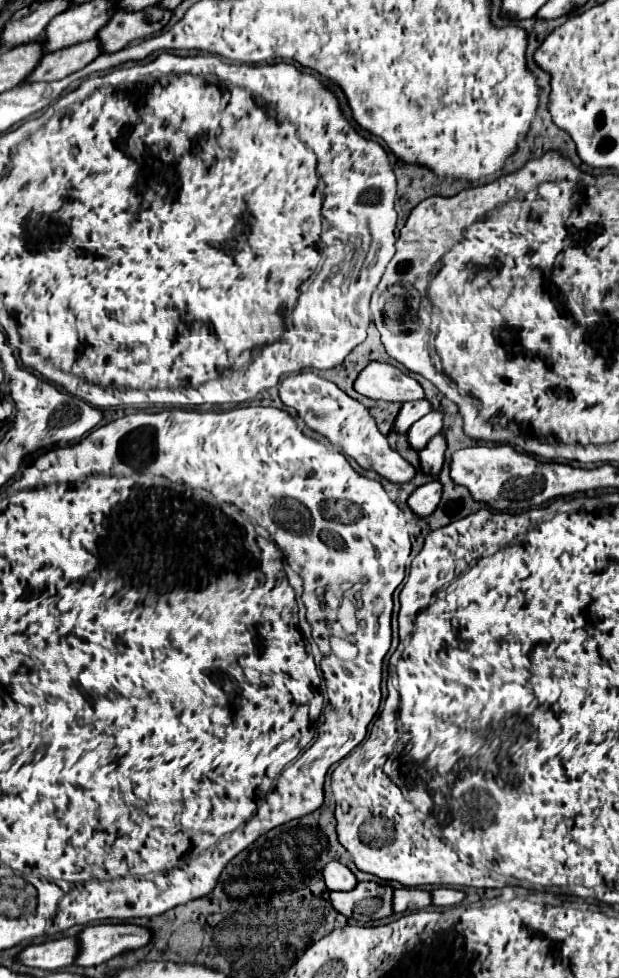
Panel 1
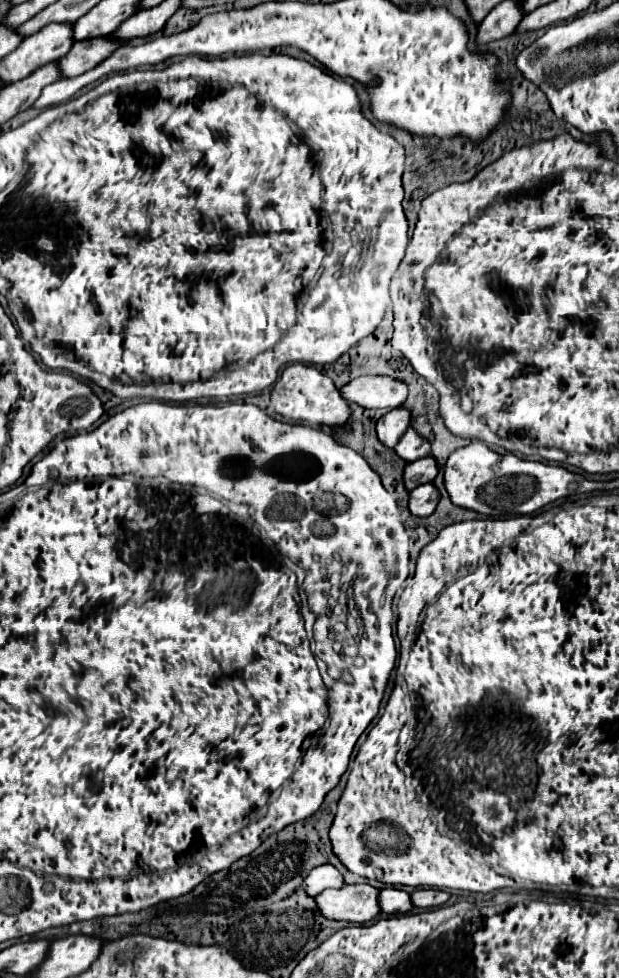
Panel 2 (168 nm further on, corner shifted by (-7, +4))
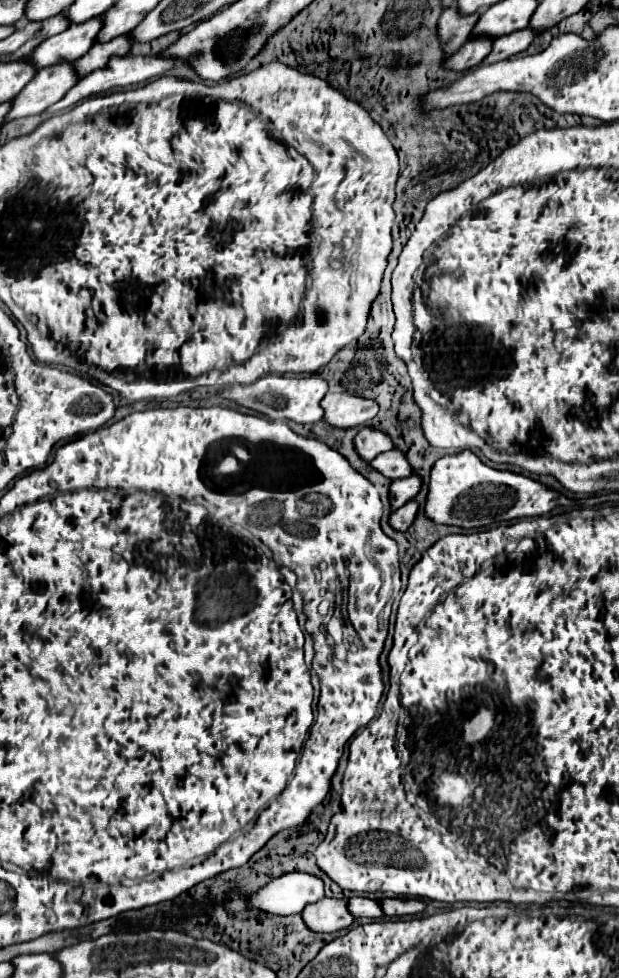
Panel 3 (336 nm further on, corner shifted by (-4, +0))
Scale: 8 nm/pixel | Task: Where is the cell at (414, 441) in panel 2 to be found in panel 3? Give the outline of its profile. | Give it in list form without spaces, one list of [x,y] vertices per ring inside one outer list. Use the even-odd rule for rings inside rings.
[[[390,449],[386,453],[380,453],[374,461],[370,461],[370,467],[378,473],[382,473],[386,479],[396,481],[412,475],[412,467],[406,461],[406,455],[398,449]]]

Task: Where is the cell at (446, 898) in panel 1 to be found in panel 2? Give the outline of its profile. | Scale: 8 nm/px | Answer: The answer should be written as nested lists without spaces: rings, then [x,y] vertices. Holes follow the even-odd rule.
[[[419,889],[411,893],[411,901],[415,907],[419,909],[427,909],[427,907],[437,907],[449,901],[449,893],[441,891],[441,889]]]

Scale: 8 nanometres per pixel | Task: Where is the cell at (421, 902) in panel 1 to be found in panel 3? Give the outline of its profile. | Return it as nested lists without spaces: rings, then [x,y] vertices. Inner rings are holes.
[[[350,897],[348,899],[348,913],[352,913],[352,917],[356,917],[356,919],[360,919],[360,917],[380,919],[380,917],[384,917],[378,901],[366,899],[366,897]]]

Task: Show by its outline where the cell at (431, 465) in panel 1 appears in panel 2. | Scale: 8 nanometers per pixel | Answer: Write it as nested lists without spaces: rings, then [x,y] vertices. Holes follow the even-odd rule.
[[[427,455],[419,461],[407,463],[407,467],[405,467],[405,487],[409,491],[415,489],[417,485],[431,483],[435,477],[437,477],[437,461],[431,455]]]

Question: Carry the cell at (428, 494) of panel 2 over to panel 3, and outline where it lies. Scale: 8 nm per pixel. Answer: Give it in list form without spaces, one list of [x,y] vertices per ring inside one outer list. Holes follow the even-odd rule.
[[[408,501],[404,507],[400,507],[398,511],[394,511],[394,513],[390,515],[390,519],[388,519],[390,527],[404,533],[404,531],[412,525],[412,521],[414,521],[414,517],[416,517],[416,511],[418,511],[418,503],[416,503],[416,501]]]

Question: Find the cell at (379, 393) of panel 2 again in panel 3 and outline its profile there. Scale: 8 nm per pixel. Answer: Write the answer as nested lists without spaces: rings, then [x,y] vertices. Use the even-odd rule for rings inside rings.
[[[326,393],[320,401],[324,409],[324,421],[336,429],[362,427],[378,413],[378,403],[348,393]]]

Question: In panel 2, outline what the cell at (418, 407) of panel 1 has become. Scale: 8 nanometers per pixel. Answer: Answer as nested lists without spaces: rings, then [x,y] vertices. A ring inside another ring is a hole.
[[[405,407],[391,409],[377,421],[377,437],[387,447],[395,447],[411,423],[411,411]]]

